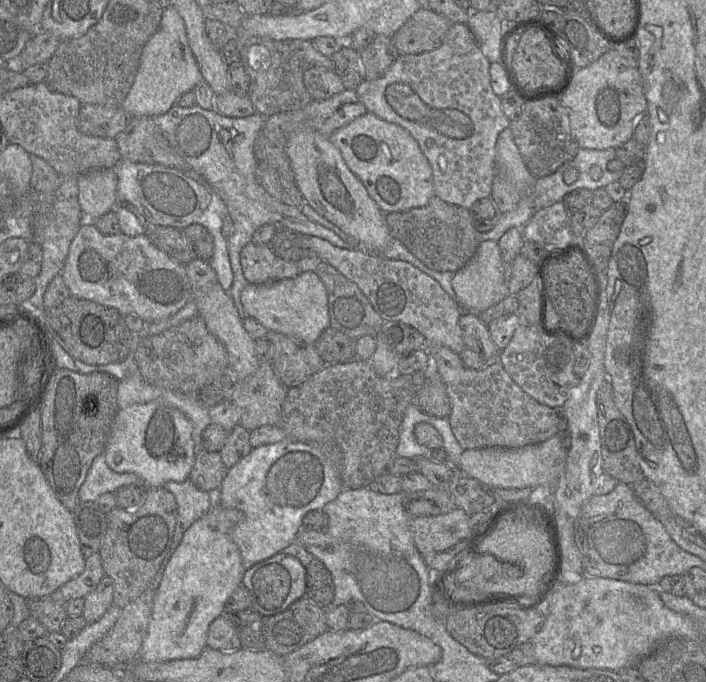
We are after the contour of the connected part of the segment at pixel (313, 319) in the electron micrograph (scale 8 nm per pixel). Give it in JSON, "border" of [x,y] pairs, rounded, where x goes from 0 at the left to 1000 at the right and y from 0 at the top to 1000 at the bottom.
{"border":[[[425,399],[416,408],[384,415],[353,415],[341,428],[346,460],[368,471],[380,485],[414,497],[446,504],[455,488],[467,478],[463,424],[448,399]]]}

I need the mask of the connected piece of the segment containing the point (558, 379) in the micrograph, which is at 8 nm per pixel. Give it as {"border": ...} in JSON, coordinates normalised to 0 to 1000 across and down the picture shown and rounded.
{"border":[[[739,474],[728,487],[721,504],[708,515],[705,526],[724,556],[749,581],[779,598],[796,598],[809,573],[822,562],[813,545],[813,509],[799,494],[776,493],[762,478]]]}

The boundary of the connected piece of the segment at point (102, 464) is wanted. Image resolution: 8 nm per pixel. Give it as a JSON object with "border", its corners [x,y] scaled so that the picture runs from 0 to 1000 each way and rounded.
{"border":[[[149,664],[137,669],[110,721],[113,736],[135,736],[144,724],[163,723],[176,713],[204,713],[190,694],[166,694],[150,680]]]}

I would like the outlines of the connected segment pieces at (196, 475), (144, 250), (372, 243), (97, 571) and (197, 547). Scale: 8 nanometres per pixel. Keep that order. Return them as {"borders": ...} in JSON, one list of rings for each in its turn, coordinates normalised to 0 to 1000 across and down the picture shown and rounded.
{"borders":[[[[285,660],[276,667],[276,677],[266,702],[282,718],[296,721],[310,717],[323,686],[314,676],[310,663]]],[[[119,321],[119,327],[99,358],[88,405],[101,434],[163,452],[174,462],[191,460],[205,474],[215,474],[248,460],[273,437],[276,428],[266,412],[262,390],[225,365],[208,343],[149,345],[139,337],[132,323],[125,321]]],[[[439,188],[422,189],[408,199],[405,224],[419,273],[432,295],[487,342],[504,349],[508,355],[506,365],[540,372],[558,350],[548,331],[545,312],[523,287],[514,268],[493,246],[482,220],[467,204]]],[[[133,811],[120,820],[120,834],[113,843],[85,859],[69,875],[78,883],[119,877],[137,861],[147,845],[143,815],[140,811]]],[[[316,740],[299,742],[296,749],[265,776],[254,801],[239,821],[225,861],[218,874],[214,909],[197,955],[197,966],[205,971],[235,971],[272,966],[293,949],[297,915],[317,900],[323,875],[341,858],[346,830],[340,806],[329,792],[329,776],[346,761],[346,754],[333,745]]]]}

